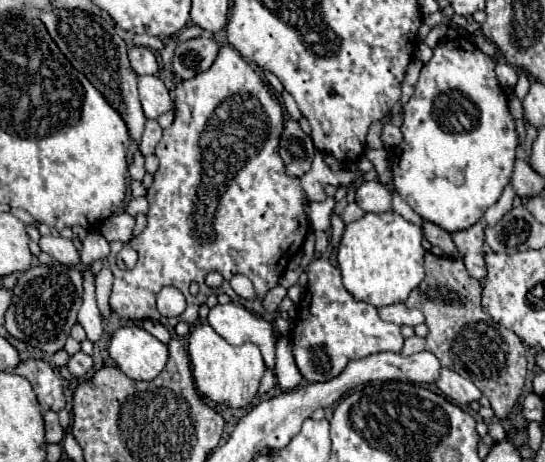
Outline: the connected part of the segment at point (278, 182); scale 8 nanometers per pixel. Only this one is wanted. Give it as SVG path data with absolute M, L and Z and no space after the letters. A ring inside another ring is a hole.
M228 45L220 49L218 59L214 61L214 67L210 67L210 71L204 71L194 79L180 81L174 93L178 113L174 117L174 123L164 129L164 135L156 147L160 167L154 173L154 183L146 195L150 203L148 225L136 239L128 243L138 253L138 263L134 269L120 269L116 265L116 253L122 249L122 245L112 243L112 253L108 257L110 269L114 273L110 307L124 319L156 319L168 331L174 331L178 321L186 321L188 325L192 325L198 319L198 307L206 301L210 293L226 293L234 303L240 303L248 311L262 317L262 297L268 289L278 285L290 259L302 249L308 235L308 197L300 185L300 179L286 175L286 167L282 163L282 157L278 155L284 107L276 93L270 91L268 83L242 59L242 55L234 47ZM210 271L218 271L224 277L224 283L216 289L204 283ZM236 273L250 277L258 299L248 301L232 291L230 277ZM192 281L198 281L200 285L198 295L188 293L188 285ZM166 285L180 289L188 301L186 311L176 319L162 319L156 309L156 295Z

